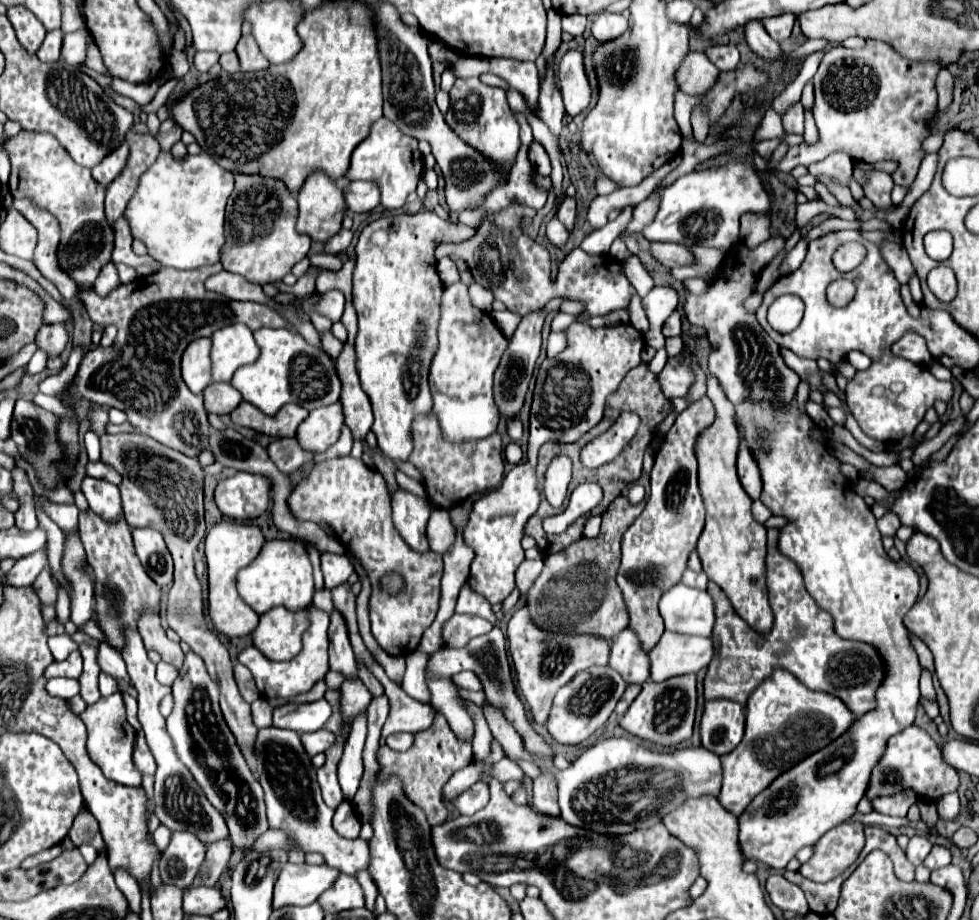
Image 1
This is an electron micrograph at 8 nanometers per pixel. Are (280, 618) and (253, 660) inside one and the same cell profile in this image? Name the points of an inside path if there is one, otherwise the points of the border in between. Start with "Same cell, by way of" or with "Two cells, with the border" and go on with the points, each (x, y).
Two cells, with the border (252, 644), (255, 644), (255, 647), (258, 647), (261, 653), (271, 659), (271, 661), (290, 661), (301, 652), (302, 636), (310, 627), (309, 608)

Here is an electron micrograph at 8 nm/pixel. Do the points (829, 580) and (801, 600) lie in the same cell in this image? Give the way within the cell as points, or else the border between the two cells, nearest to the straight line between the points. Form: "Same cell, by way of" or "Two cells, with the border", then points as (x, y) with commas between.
Two cells, with the border (791, 559), (801, 569), (809, 595), (815, 599), (821, 609), (825, 609), (825, 611), (828, 611), (833, 616), (835, 625)

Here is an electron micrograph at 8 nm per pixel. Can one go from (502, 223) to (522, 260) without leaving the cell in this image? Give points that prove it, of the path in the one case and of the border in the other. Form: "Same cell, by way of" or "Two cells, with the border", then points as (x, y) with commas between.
Same cell, by way of (511, 244)

